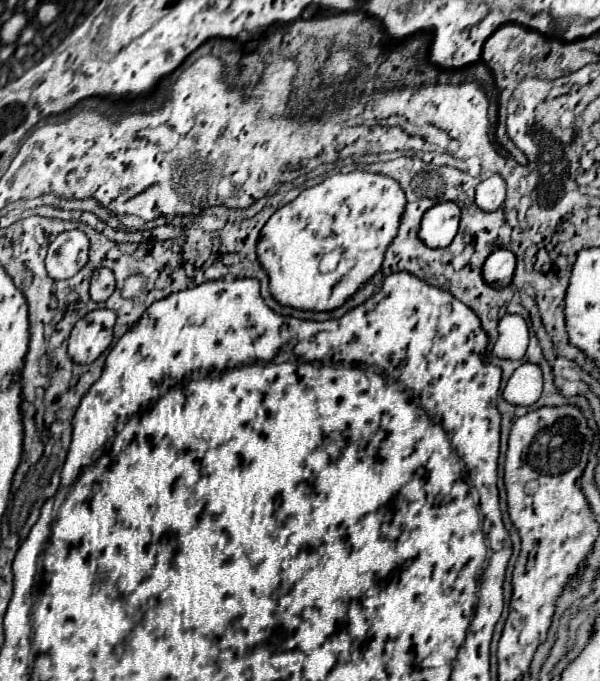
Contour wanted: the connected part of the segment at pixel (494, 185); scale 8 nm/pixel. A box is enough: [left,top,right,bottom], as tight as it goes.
[476,174,506,212]

